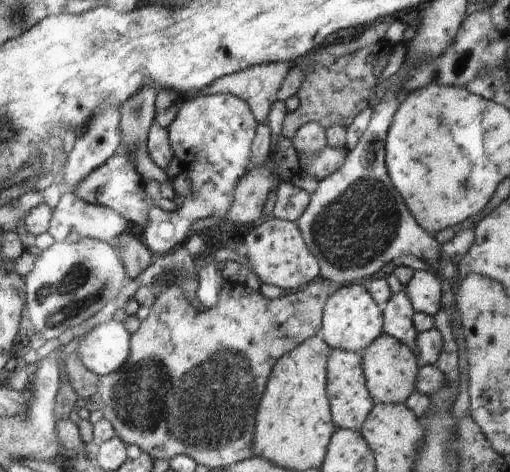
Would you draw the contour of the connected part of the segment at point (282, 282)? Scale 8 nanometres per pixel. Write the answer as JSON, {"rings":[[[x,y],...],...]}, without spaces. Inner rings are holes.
{"rings":[[[272,216],[263,224],[255,226],[243,238],[246,258],[252,272],[263,284],[277,286],[282,292],[297,290],[303,284],[309,284],[319,276],[319,264],[309,253],[295,221],[283,221]]]}

